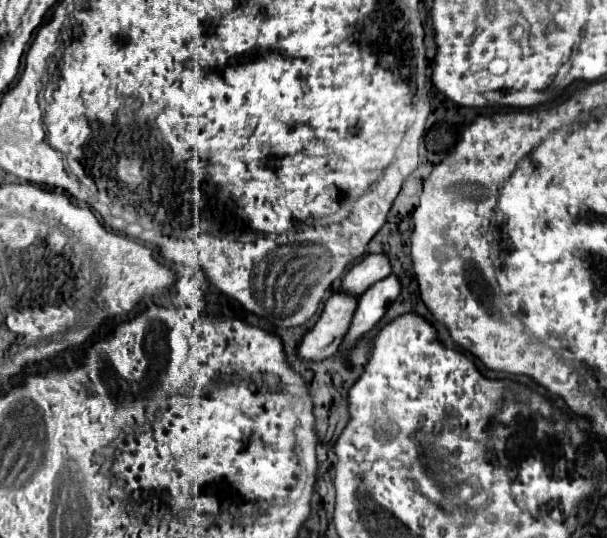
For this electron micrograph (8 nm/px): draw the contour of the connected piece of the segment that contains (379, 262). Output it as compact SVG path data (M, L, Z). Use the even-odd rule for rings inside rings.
M366 254L364 260L354 264L350 272L342 278L342 290L360 296L364 290L368 290L374 282L382 280L392 272L390 258L386 254Z

